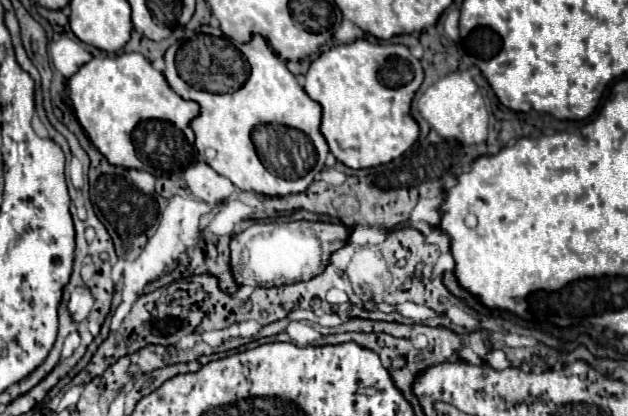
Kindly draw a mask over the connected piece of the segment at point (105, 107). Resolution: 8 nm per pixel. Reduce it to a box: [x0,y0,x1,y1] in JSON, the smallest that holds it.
[68,53,198,177]

